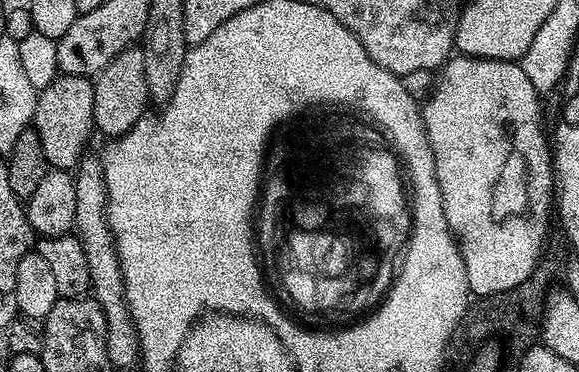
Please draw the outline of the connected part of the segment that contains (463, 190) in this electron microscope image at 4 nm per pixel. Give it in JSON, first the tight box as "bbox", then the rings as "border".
{"bbox":[422,55,553,297],"border":[[[456,55],[448,59],[438,73],[439,81],[431,92],[427,104],[422,105],[423,129],[427,140],[431,143],[431,157],[435,160],[435,177],[441,186],[441,202],[445,206],[445,222],[449,222],[449,230],[455,235],[459,244],[461,258],[465,264],[465,278],[468,289],[476,297],[501,294],[517,287],[521,282],[532,279],[535,263],[539,260],[539,251],[543,248],[543,239],[547,236],[547,215],[553,212],[553,152],[549,147],[548,133],[542,126],[543,109],[541,94],[529,82],[519,62],[513,60],[482,60],[476,56]]]}

